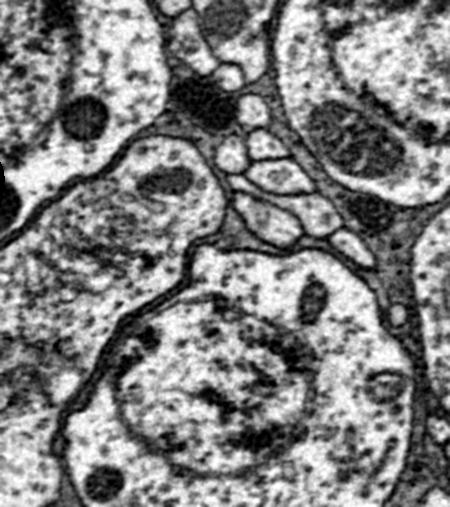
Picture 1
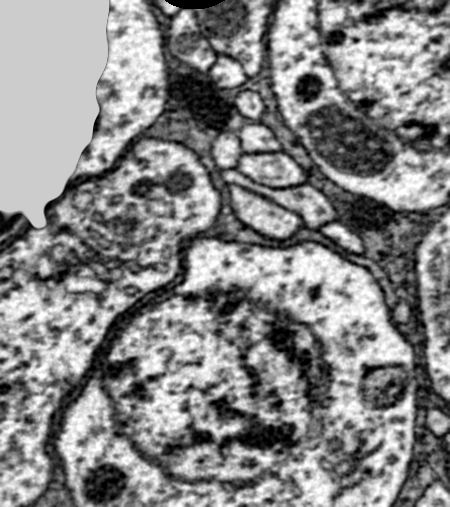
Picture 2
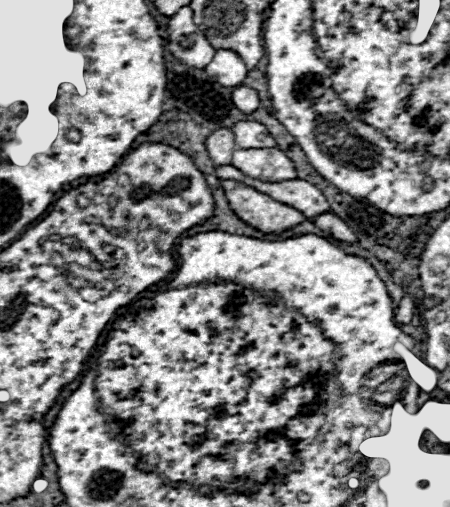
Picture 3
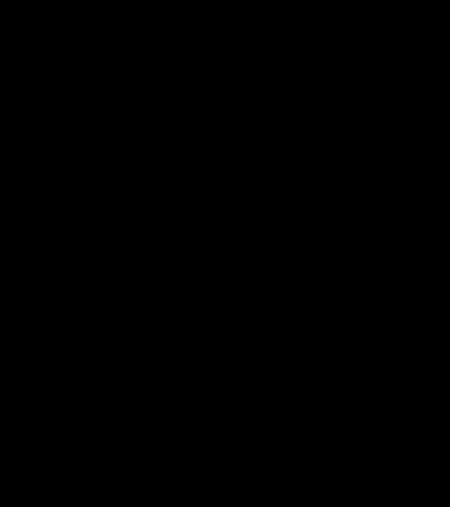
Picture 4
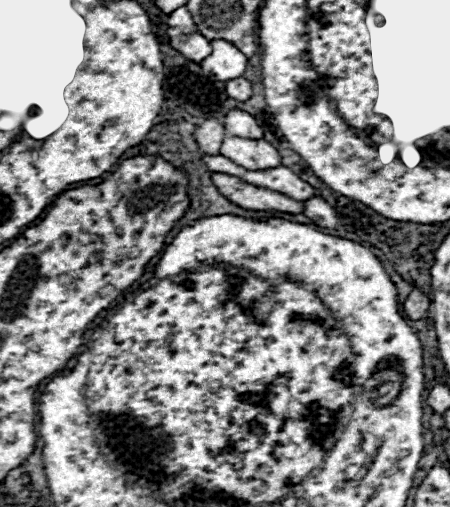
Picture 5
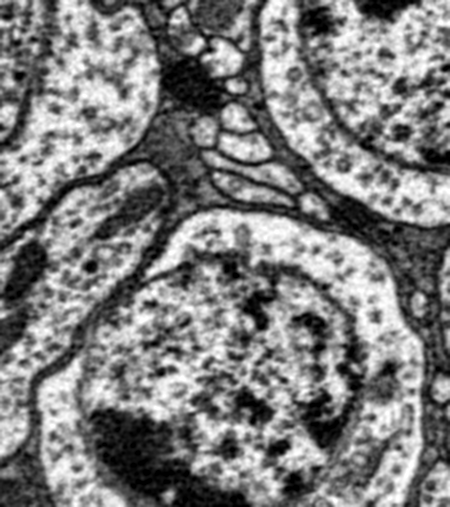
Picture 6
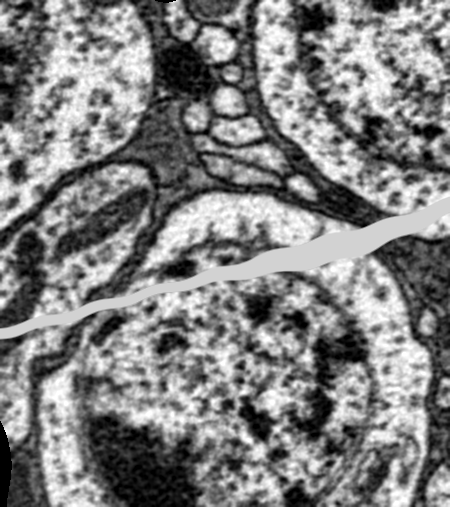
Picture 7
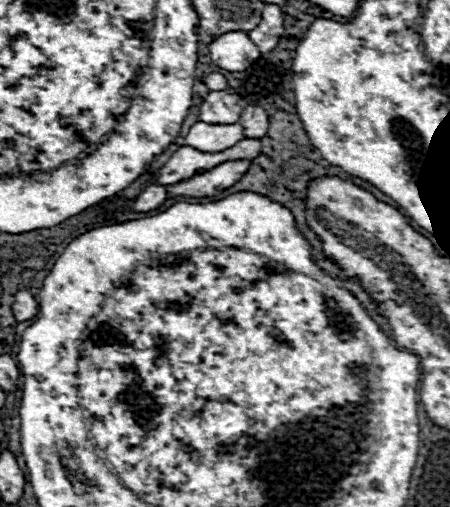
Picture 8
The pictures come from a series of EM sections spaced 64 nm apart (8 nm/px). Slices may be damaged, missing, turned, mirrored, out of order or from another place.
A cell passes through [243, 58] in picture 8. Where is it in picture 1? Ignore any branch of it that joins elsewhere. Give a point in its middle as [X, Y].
[230, 78]

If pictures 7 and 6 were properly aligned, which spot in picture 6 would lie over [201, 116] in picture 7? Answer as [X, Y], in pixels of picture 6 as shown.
[204, 126]

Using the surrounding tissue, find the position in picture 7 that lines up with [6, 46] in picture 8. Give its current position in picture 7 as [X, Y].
[441, 40]

